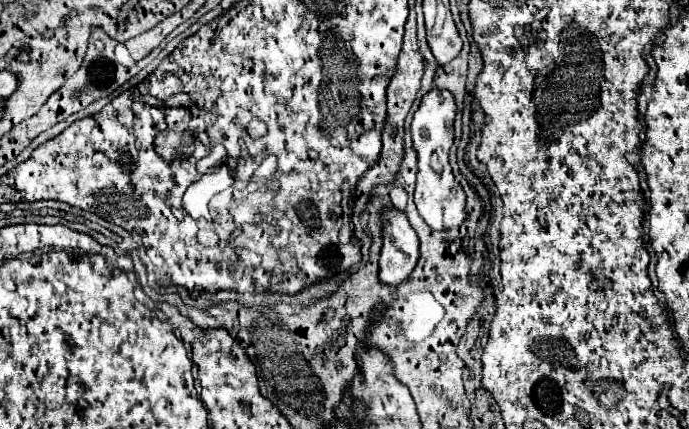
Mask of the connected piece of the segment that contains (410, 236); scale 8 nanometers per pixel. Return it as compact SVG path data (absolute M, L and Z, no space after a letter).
M384 208L382 220L382 252L380 280L390 286L404 282L418 262L418 236L406 214L396 208Z

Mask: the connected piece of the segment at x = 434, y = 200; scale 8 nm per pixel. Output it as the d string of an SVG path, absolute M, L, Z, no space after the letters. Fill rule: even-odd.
M432 88L428 94L424 94L410 126L414 150L418 154L418 182L414 202L420 216L432 230L450 230L464 222L464 190L454 180L452 168L448 164L448 150L454 142L454 114L454 96L448 90Z

